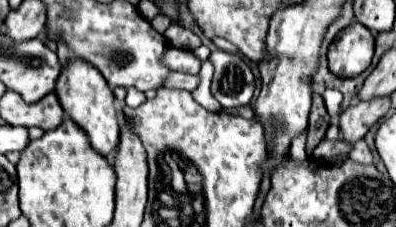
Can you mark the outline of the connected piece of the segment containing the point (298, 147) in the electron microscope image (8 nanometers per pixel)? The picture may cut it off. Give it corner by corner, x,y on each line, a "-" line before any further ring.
304,131
304,133
300,133
300,137
298,137
296,141
292,141
292,149
290,149
290,153
292,153
292,159
296,159
296,161
302,161
302,159
306,159
304,145
306,145
306,131

